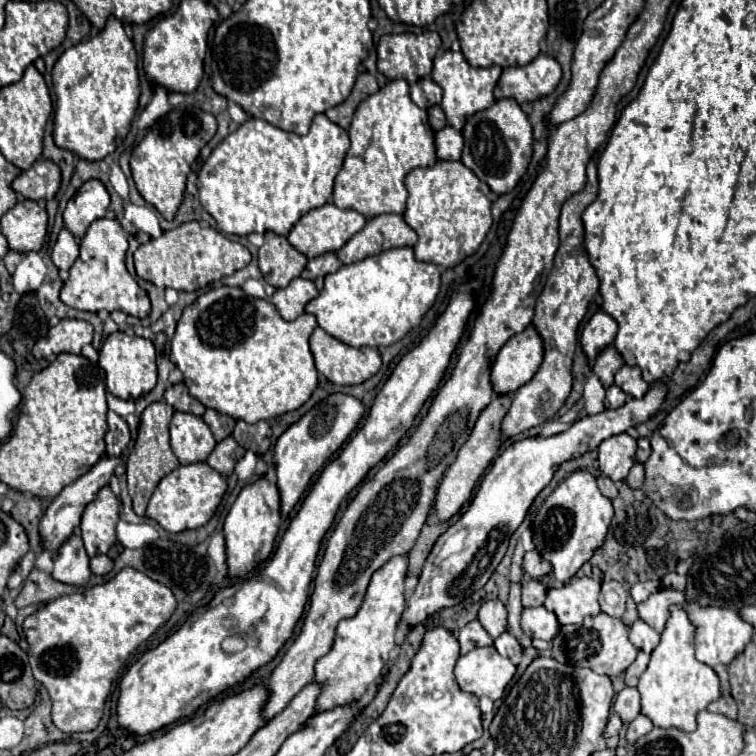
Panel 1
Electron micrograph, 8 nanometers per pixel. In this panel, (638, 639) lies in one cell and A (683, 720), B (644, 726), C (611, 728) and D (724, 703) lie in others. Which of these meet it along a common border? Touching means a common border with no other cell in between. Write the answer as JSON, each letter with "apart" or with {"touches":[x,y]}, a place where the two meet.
{"A":{"touches":[657,645]},"B":"apart","C":"apart","D":"apart"}

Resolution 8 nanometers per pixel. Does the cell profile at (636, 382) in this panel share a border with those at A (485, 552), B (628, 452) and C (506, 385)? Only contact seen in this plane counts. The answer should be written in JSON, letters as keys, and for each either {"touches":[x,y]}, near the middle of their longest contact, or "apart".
{"A":{"touches":[642,396]},"B":"apart","C":"apart"}

